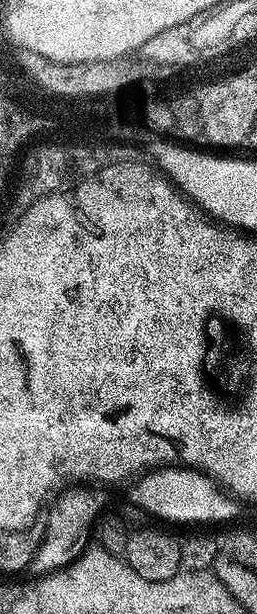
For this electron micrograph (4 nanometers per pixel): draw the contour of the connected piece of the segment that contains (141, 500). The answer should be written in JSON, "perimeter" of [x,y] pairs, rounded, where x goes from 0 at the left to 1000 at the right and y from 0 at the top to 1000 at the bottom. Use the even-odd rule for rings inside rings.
{"perimeter":[[[654,759],[615,770],[560,772],[510,803],[514,816],[556,831],[681,852],[875,852],[914,836],[914,822],[852,806],[813,783],[751,762]],[[623,772],[623,774],[611,774]]]}

